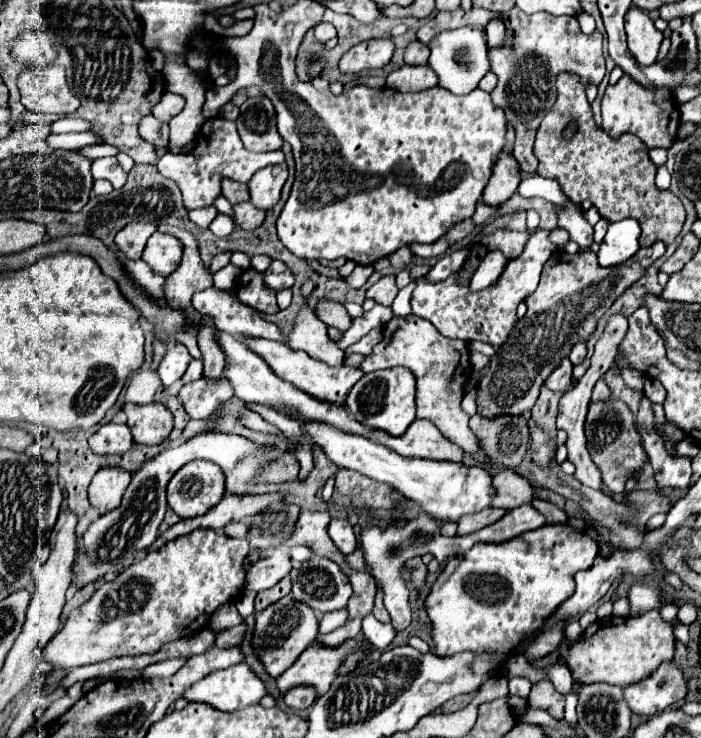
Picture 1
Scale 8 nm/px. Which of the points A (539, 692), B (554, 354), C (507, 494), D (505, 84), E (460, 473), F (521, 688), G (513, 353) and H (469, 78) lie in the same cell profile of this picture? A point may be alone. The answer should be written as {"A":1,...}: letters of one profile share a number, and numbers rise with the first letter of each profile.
{"A":1,"B":2,"C":3,"D":4,"E":5,"F":6,"G":2,"H":7}

